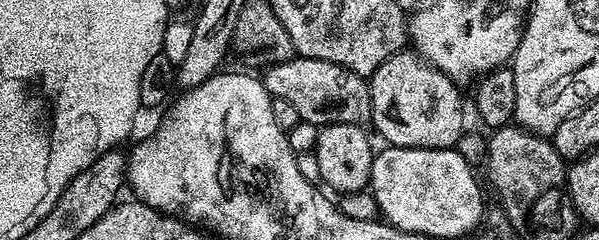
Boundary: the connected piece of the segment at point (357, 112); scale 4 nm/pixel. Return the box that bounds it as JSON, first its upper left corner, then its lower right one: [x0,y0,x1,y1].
[262,54,372,126]

